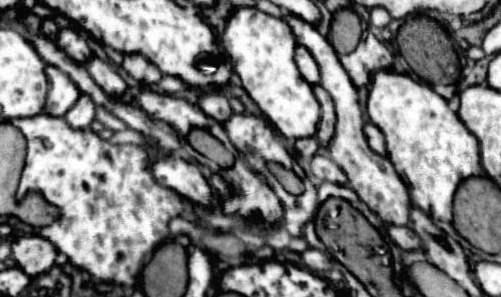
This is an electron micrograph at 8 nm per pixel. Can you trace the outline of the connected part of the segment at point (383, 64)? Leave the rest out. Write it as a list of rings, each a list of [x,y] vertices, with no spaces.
[[[363,32],[359,46],[345,56],[339,56],[343,68],[349,72],[357,88],[369,86],[371,76],[377,70],[389,70],[393,64],[393,54],[379,42],[371,32]]]

